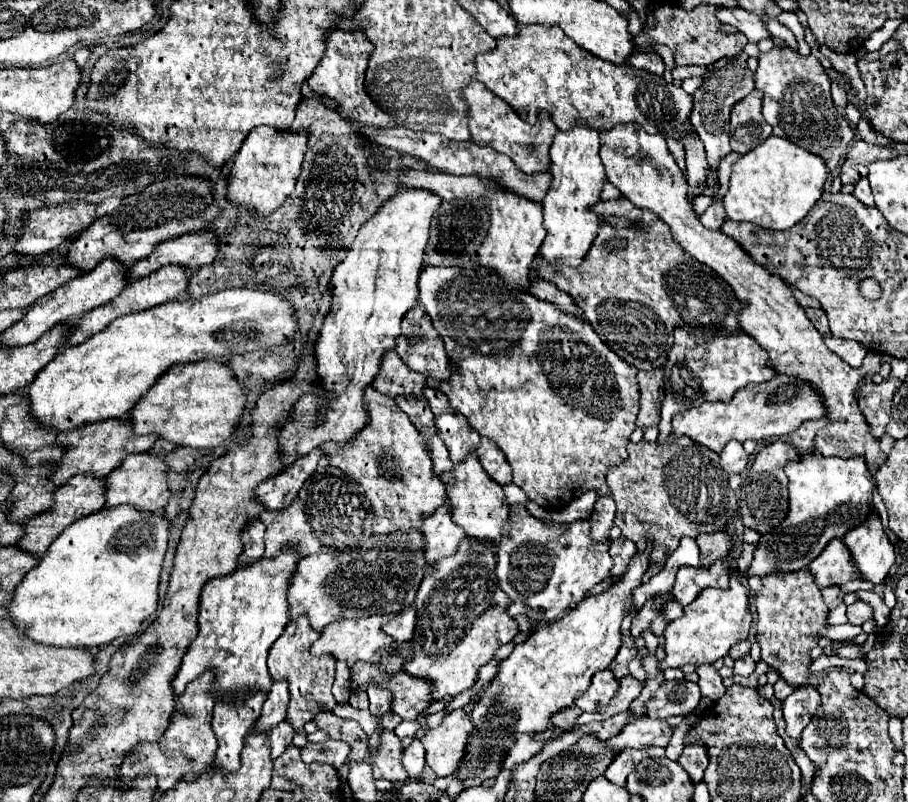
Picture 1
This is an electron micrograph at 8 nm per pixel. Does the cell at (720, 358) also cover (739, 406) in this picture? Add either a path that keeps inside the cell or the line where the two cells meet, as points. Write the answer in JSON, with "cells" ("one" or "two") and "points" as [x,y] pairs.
{"cells":"two","points":[[673,418],[675,414],[701,406],[704,401],[729,403],[737,393],[737,390],[751,384],[770,382],[776,376],[776,373]]}

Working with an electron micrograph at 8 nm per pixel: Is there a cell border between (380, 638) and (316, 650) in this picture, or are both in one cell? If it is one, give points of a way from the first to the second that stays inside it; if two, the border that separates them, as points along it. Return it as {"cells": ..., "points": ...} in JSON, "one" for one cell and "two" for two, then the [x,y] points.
{"cells":"one","points":[[348,643]]}

